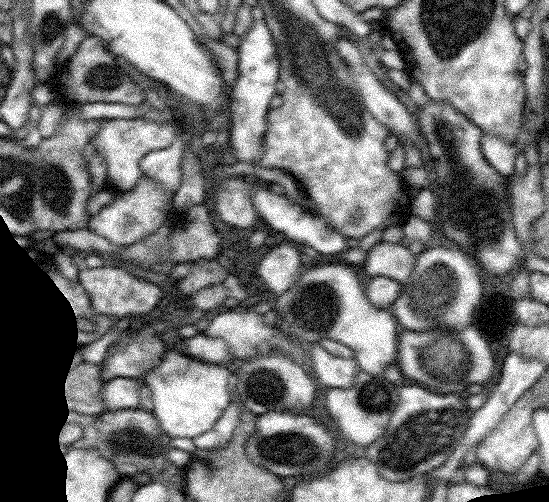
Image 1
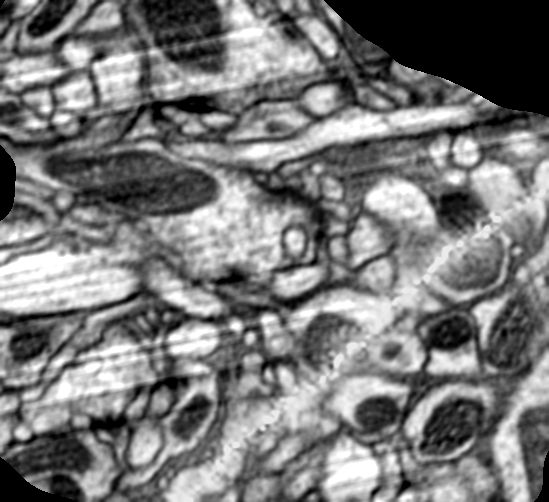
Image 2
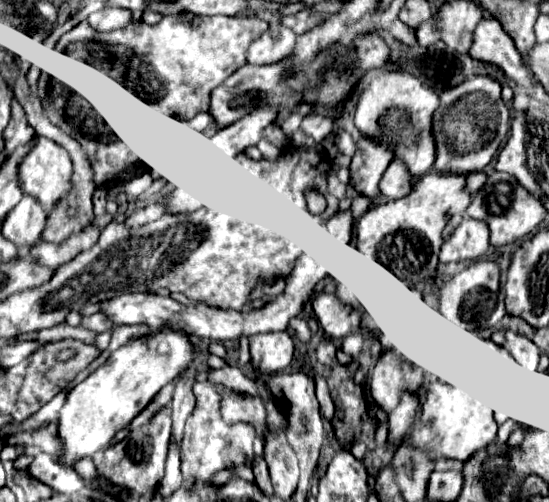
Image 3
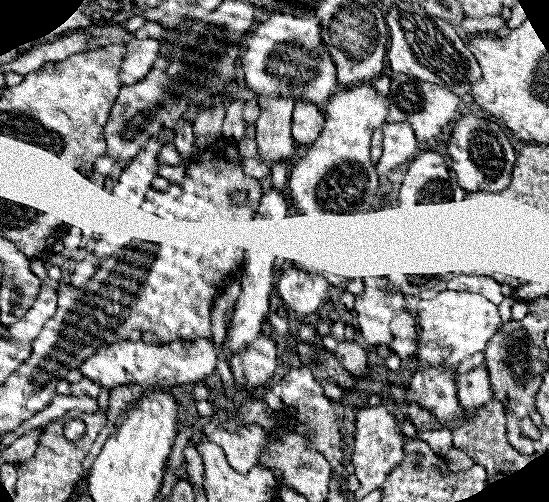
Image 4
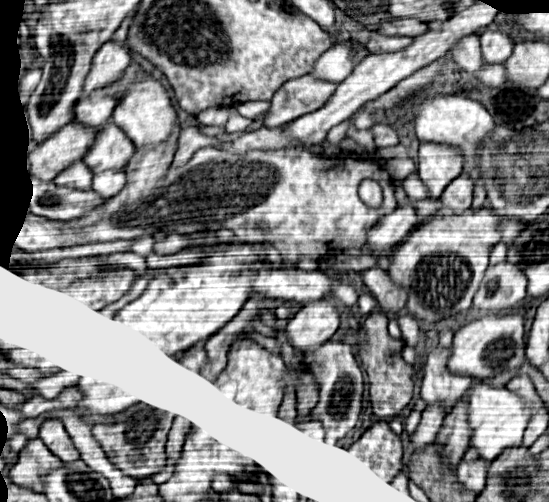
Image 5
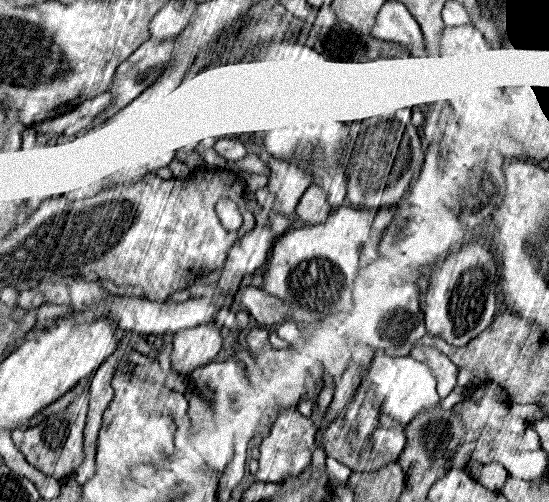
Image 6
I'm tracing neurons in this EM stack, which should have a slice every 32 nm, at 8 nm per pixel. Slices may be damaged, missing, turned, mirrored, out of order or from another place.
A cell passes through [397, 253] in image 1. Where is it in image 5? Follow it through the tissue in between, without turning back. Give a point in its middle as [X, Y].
[437, 164]

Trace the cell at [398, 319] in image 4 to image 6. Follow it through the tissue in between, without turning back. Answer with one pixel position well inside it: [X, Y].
[346, 383]

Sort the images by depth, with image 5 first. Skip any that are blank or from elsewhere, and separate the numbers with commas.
5, 2, 6, 3, 4, 1

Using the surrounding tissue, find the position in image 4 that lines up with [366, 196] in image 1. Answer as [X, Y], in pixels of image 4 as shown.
[216, 194]

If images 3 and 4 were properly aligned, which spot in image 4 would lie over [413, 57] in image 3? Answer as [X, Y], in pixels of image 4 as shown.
[272, 0]

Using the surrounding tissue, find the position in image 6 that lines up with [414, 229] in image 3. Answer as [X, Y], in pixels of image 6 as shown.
[328, 259]

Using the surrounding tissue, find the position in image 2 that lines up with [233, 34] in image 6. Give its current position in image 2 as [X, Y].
[369, 150]

